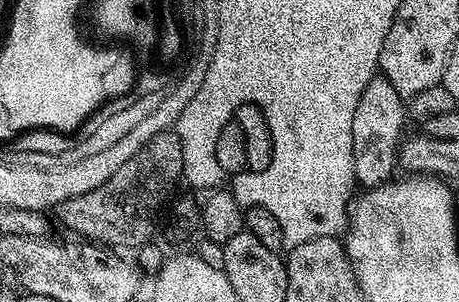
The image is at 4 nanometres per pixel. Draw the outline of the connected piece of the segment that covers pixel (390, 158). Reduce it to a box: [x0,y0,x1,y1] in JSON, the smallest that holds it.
[352,75,408,187]

